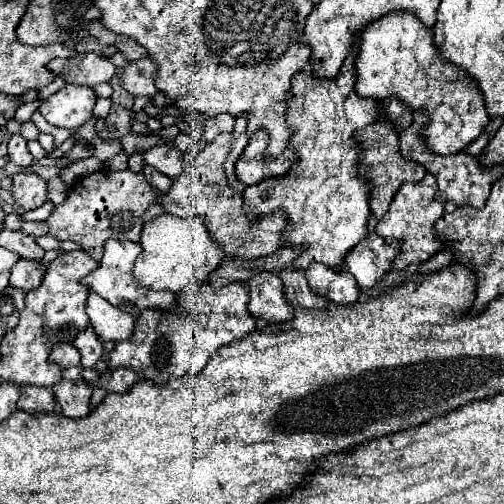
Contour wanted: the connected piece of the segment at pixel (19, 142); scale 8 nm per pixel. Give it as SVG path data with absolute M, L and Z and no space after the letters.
M12 134L8 140L8 156L20 166L32 164L32 154L28 152L28 140L22 134Z

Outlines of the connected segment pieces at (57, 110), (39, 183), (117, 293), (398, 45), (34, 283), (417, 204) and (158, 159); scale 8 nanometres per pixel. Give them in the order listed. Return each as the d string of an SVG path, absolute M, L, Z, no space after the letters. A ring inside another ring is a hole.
M64 86L56 94L52 94L46 102L42 102L38 110L50 124L66 130L76 130L92 118L94 102L96 96L92 88Z
M20 172L20 174L12 176L12 182L14 182L12 196L18 200L18 204L24 210L38 208L38 206L42 206L46 202L48 180L44 180L42 176L38 176L34 172Z
M108 240L104 246L104 258L100 260L100 266L96 270L92 270L84 282L90 286L90 290L98 292L102 298L106 298L112 304L118 304L120 300L134 304L138 310L144 308L174 308L176 302L176 295L170 291L154 292L154 290L142 290L142 286L138 286L138 282L134 282L134 262L136 256L140 254L140 246L138 242L130 242L130 240Z
M406 10L386 14L386 18L378 18L378 22L364 28L356 68L356 90L360 96L378 100L398 96L414 110L428 110L430 124L422 130L422 136L428 148L438 154L456 154L464 150L482 134L490 120L478 82L462 68L446 62L434 44L434 30L422 26L422 22L406 14Z
M20 258L20 262L16 262L16 266L12 270L10 286L16 286L16 288L22 288L24 292L30 292L40 286L46 270L48 270L48 264L44 264L42 260L26 262L26 258Z
M428 174L422 182L406 182L396 192L386 216L378 222L376 232L382 234L386 242L400 244L400 254L392 262L394 270L402 270L410 266L414 260L426 262L428 258L432 258L436 252L442 250L442 246L438 246L438 238L434 238L434 222L442 218L444 204L438 202L434 194L436 194L436 182L432 174Z
M172 144L157 145L144 152L143 157L150 166L160 170L162 174L176 178L184 170L184 152Z

